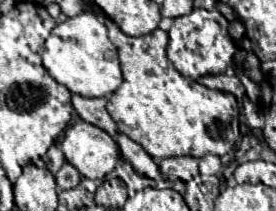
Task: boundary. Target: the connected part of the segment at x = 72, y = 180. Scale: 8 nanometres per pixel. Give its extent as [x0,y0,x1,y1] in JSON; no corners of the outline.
[55,164,81,190]

